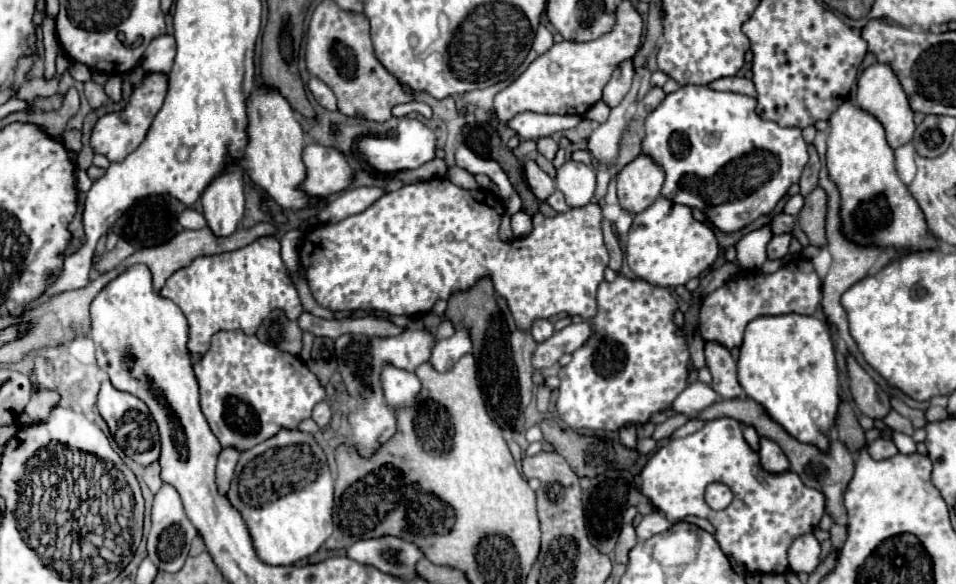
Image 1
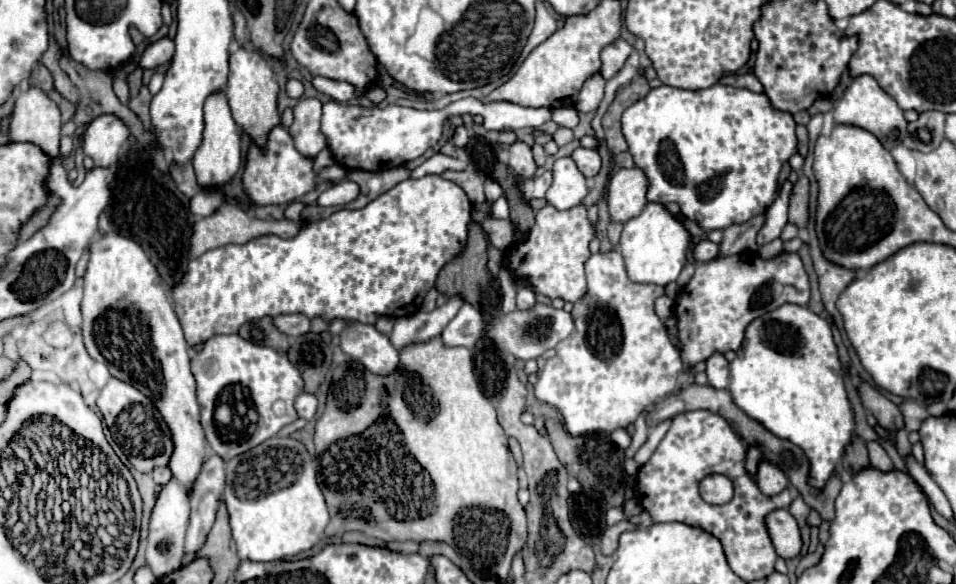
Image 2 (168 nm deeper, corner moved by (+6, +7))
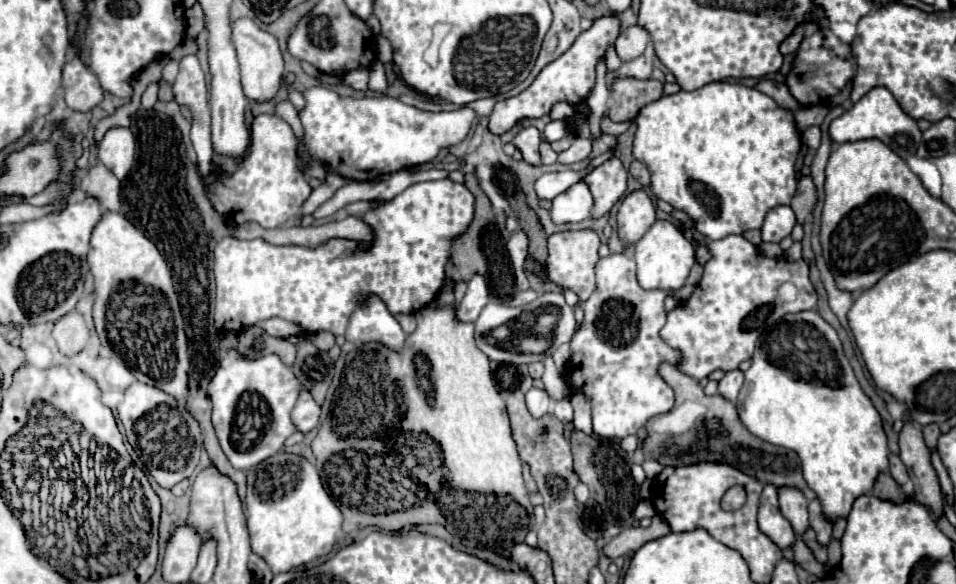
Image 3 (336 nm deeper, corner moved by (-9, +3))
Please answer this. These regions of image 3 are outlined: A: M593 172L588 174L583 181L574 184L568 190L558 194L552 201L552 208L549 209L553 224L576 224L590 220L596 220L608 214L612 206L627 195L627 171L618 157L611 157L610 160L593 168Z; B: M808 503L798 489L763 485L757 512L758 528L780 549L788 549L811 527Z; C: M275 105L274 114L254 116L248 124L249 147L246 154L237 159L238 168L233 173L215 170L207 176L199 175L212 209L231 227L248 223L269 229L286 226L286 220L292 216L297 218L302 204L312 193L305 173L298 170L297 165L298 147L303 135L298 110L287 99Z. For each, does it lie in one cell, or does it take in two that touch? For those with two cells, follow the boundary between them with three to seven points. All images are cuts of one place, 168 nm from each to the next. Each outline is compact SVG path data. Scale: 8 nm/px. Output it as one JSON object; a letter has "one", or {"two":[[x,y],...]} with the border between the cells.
{"A":{"two":[[584,181],[592,197],[591,217]]},"B":{"two":[[778,489],[779,510],[797,536]]},"C":{"two":[[273,114],[281,117],[291,127],[293,134],[299,140]]}}

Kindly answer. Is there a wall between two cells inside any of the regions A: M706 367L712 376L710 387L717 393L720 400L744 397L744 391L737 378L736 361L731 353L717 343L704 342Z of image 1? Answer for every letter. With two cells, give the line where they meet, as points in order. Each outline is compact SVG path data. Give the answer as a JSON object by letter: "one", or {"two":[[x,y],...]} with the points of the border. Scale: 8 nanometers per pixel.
{"A":"one"}

